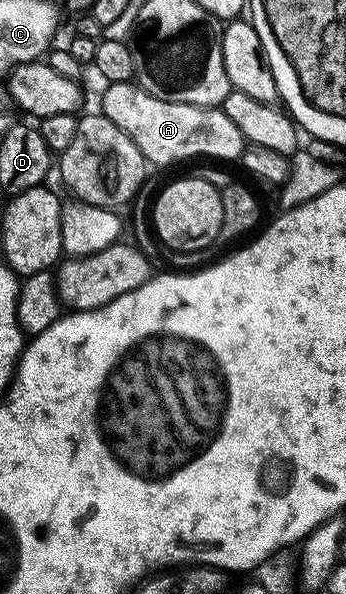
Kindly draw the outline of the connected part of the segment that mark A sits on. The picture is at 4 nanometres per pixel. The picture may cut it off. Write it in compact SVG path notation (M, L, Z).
M135 82L108 83L100 99L99 110L122 133L126 133L138 145L149 164L164 167L179 159L192 159L195 155L209 155L212 159L239 160L246 150L246 141L240 131L226 117L223 110L195 107L174 101L162 101L146 93Z

